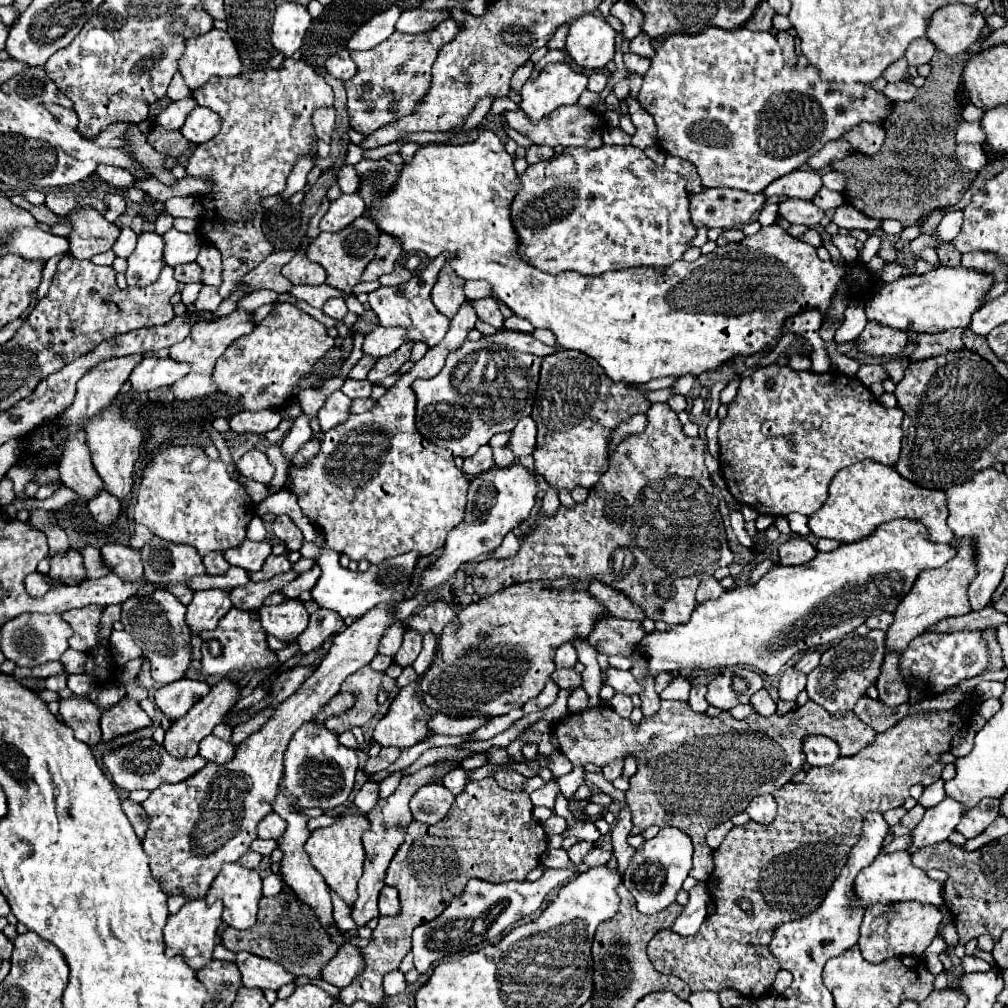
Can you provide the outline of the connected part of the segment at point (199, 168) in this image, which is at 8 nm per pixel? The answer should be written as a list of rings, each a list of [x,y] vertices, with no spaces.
[[[284,59],[282,65],[280,65],[280,69],[270,69],[270,71],[242,71],[242,73],[236,75],[236,77],[212,77],[212,79],[208,79],[202,87],[198,87],[198,91],[194,91],[194,99],[196,99],[198,105],[216,111],[216,113],[220,115],[220,119],[222,119],[220,133],[218,133],[214,139],[210,139],[208,143],[202,143],[202,145],[198,145],[198,147],[194,149],[194,153],[192,153],[190,159],[188,159],[186,173],[192,175],[192,177],[202,175],[202,177],[208,177],[208,179],[212,181],[212,189],[210,189],[208,199],[200,199],[200,201],[202,201],[202,207],[204,207],[204,213],[206,213],[206,215],[200,219],[200,233],[202,233],[202,237],[206,237],[206,239],[222,253],[222,285],[218,287],[218,293],[220,293],[220,297],[226,299],[226,297],[236,289],[238,281],[240,281],[248,271],[252,271],[262,259],[266,259],[266,257],[272,253],[272,245],[270,245],[270,242],[266,239],[264,233],[262,233],[264,207],[262,207],[260,201],[262,201],[264,197],[282,193],[282,191],[286,189],[286,179],[288,179],[288,175],[290,175],[290,171],[292,171],[292,167],[294,167],[294,161],[296,161],[298,157],[302,157],[302,155],[310,155],[310,147],[316,143],[316,133],[314,133],[314,127],[310,125],[310,117],[312,117],[314,109],[318,109],[318,107],[330,107],[330,105],[334,103],[334,93],[332,93],[332,87],[330,87],[330,85],[314,71],[314,67],[310,67],[306,61],[302,61],[302,59],[298,59],[298,61],[296,61],[296,59]]]

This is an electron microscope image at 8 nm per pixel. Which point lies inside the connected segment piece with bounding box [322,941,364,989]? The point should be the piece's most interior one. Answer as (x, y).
(341, 970)

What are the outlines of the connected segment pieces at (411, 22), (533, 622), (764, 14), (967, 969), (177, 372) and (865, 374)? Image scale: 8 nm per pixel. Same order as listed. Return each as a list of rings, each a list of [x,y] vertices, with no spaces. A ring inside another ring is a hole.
[[[414,7],[414,9],[406,9],[400,15],[400,19],[396,23],[396,29],[398,31],[404,31],[404,33],[424,33],[430,27],[438,25],[440,21],[444,21],[446,17],[450,17],[450,11],[448,9],[426,11],[422,7]]]
[[[574,579],[546,583],[534,581],[506,587],[490,597],[484,597],[460,611],[460,627],[446,625],[438,637],[434,663],[420,679],[424,701],[430,709],[450,717],[468,717],[478,713],[496,717],[506,715],[512,709],[520,709],[526,701],[540,695],[542,687],[548,683],[554,671],[556,647],[560,647],[560,643],[572,643],[574,639],[588,639],[592,625],[604,615],[608,615],[608,611],[594,601],[588,589],[578,589]]]
[[[762,1],[756,13],[752,15],[752,19],[746,23],[746,27],[752,31],[772,31],[772,17],[774,17],[774,9],[766,1]]]
[[[966,955],[962,959],[962,969],[964,969],[964,973],[976,973],[976,971],[990,971],[992,967],[978,957]]]
[[[144,357],[144,361],[132,371],[130,383],[132,389],[138,393],[154,391],[160,387],[170,387],[174,381],[182,379],[190,371],[188,363],[178,363],[174,359],[158,359],[158,357]]]
[[[862,365],[858,369],[858,375],[856,375],[866,387],[876,383],[876,381],[886,381],[888,379],[888,373],[882,365]]]

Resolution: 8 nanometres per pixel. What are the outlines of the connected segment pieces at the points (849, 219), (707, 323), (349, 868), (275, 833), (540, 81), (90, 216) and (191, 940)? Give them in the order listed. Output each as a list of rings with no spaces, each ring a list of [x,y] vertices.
[[[848,203],[840,205],[834,213],[834,223],[842,229],[864,229],[864,231],[878,231],[880,229],[880,221],[878,219],[866,219],[866,215],[862,215],[856,207],[850,207]]]
[[[484,129],[472,143],[422,145],[412,161],[402,167],[390,193],[374,199],[362,215],[372,219],[382,233],[398,239],[404,251],[424,251],[430,259],[444,251],[454,253],[456,257],[450,265],[456,275],[464,279],[486,279],[496,299],[506,303],[516,315],[528,319],[534,327],[550,329],[564,349],[576,349],[592,357],[612,381],[634,385],[656,377],[698,377],[718,369],[728,359],[764,353],[780,339],[782,325],[788,317],[818,309],[822,319],[826,319],[832,297],[840,285],[846,283],[850,295],[866,297],[870,285],[878,283],[866,265],[820,261],[816,247],[790,237],[776,223],[762,227],[756,235],[744,237],[740,243],[716,247],[714,253],[702,255],[692,263],[680,259],[662,273],[650,271],[650,267],[638,267],[608,271],[598,277],[576,271],[548,275],[524,263],[516,253],[518,237],[510,221],[510,203],[518,191],[520,179],[514,171],[512,157],[504,151],[496,133]]]
[[[344,815],[338,817],[336,823],[312,831],[310,839],[306,841],[306,853],[310,855],[312,865],[324,875],[328,887],[340,895],[346,903],[354,903],[358,893],[356,893],[356,883],[362,877],[362,865],[364,865],[364,847],[362,847],[362,833],[370,827],[368,819],[364,815]]]
[[[270,813],[258,823],[258,837],[260,839],[274,839],[274,841],[278,841],[280,835],[284,833],[284,829],[286,829],[284,819],[278,813]]]
[[[550,63],[536,79],[528,79],[520,89],[520,111],[532,123],[550,115],[562,105],[574,105],[586,89],[588,77],[576,73],[566,63]]]
[[[86,207],[82,211],[74,211],[68,215],[68,219],[72,221],[72,235],[70,235],[70,253],[78,259],[92,259],[94,255],[98,253],[104,253],[108,249],[112,249],[112,245],[116,243],[118,235],[120,235],[120,229],[116,229],[114,223],[108,223],[96,209],[92,207]]]
[[[194,899],[186,903],[178,913],[168,915],[168,923],[164,927],[164,943],[166,943],[166,955],[182,955],[190,969],[198,971],[202,969],[210,959],[216,945],[216,931],[222,925],[222,901],[216,901],[214,905],[206,905],[204,899]]]

